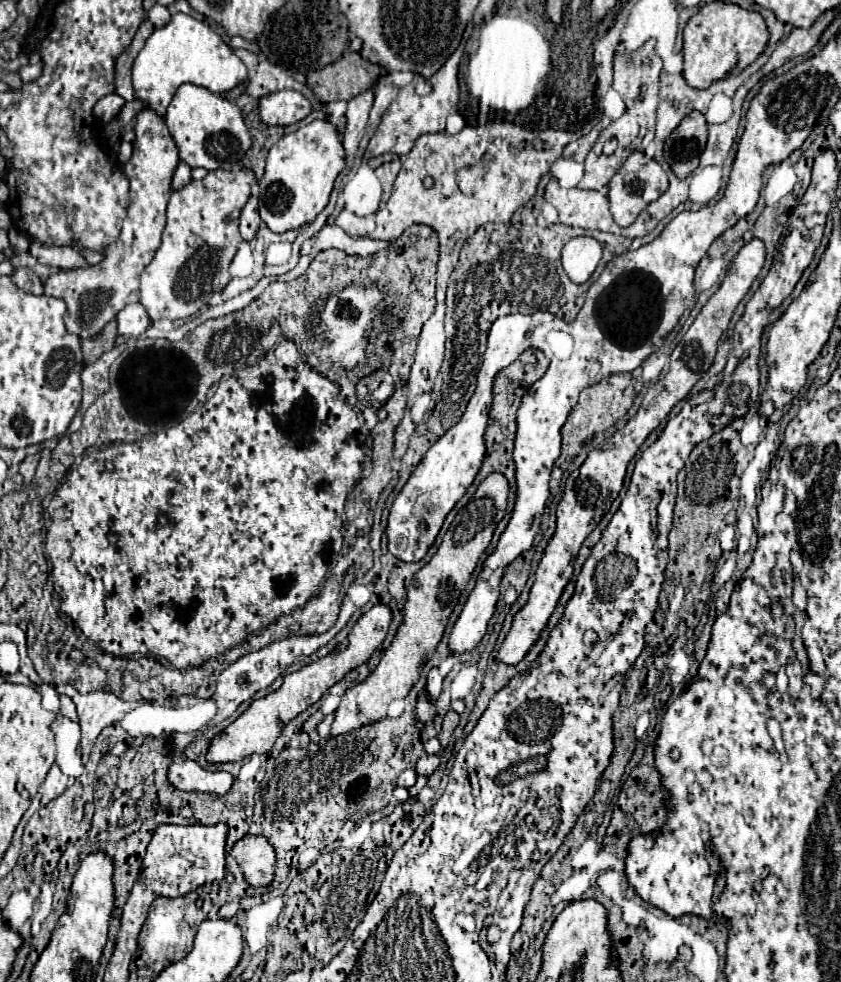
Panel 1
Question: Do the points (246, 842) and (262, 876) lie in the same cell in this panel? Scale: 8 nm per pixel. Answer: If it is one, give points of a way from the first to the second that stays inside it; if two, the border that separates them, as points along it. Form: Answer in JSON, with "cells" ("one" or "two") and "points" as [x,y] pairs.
{"cells":"one","points":[[256,874]]}

